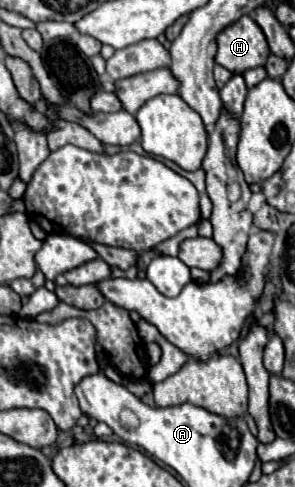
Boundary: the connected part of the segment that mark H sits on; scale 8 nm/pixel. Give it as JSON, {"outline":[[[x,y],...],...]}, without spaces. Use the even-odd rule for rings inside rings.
{"outline":[[[242,16],[234,24],[226,26],[218,34],[216,44],[216,64],[234,74],[242,74],[248,68],[264,66],[270,56],[264,32],[252,20],[252,16]]]}

